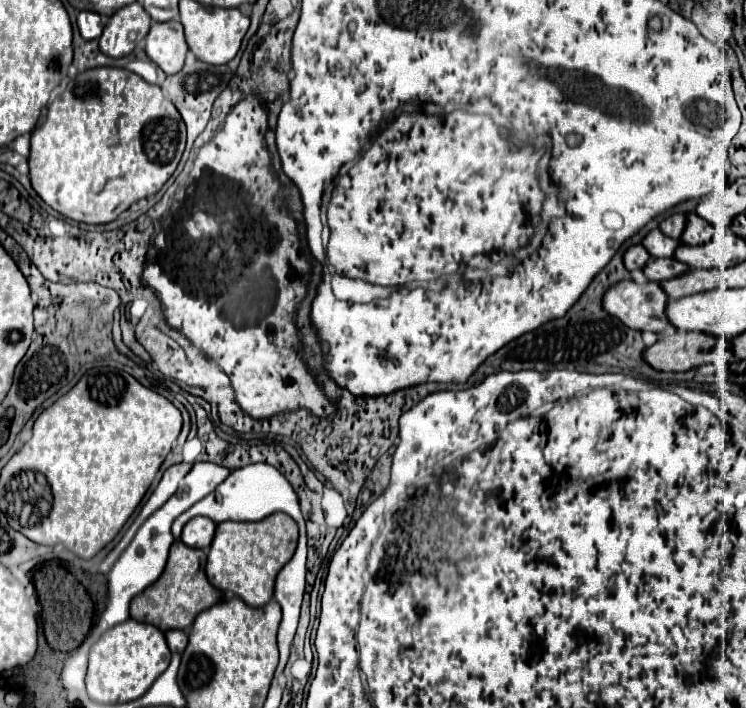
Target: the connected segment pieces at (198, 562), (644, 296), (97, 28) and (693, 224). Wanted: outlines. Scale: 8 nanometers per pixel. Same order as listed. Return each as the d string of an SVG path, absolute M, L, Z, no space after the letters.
M175 541L169 551L169 561L163 575L153 583L153 587L147 587L131 601L131 617L135 621L151 623L161 631L169 631L169 629L187 631L201 611L213 607L223 599L223 591L215 589L207 581L205 561L207 561L207 553L203 549L193 549L181 541Z
M621 281L617 285L613 285L605 297L603 297L603 307L605 311L609 311L609 315L617 317L619 321L623 321L627 327L637 329L637 331L653 331L653 333L667 333L667 331L675 331L675 327L669 323L667 315L665 315L665 307L667 307L667 295L663 291L663 287L659 283L645 283L639 285L635 281Z
M81 11L77 15L77 25L79 25L79 31L81 31L81 37L83 39L99 39L101 33L103 33L103 21L99 17L99 13L93 13L93 11Z
M691 213L691 215L687 215L687 227L683 231L681 243L685 243L685 245L703 245L713 237L711 233L713 233L713 227L705 219L701 219L699 215Z

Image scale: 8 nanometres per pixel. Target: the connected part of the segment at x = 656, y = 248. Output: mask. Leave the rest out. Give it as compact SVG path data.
M653 229L645 239L643 239L645 249L651 253L651 257L673 257L679 241L663 235L659 229Z

